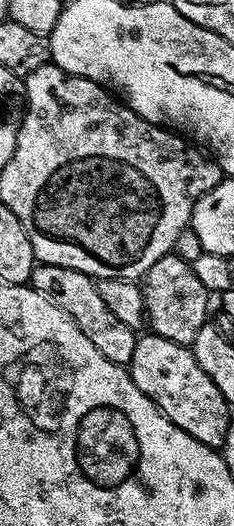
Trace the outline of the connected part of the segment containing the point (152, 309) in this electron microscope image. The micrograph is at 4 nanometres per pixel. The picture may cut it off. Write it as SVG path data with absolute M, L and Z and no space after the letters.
M172 254L159 258L151 270L147 270L143 277L141 293L145 299L145 318L152 335L162 336L176 344L192 345L195 334L205 323L209 312L209 300L211 294L195 278L195 270L192 264L183 258Z

